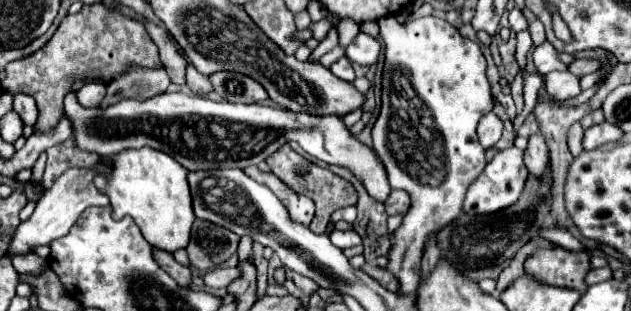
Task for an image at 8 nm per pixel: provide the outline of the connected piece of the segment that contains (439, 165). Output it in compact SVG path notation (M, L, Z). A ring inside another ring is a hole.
M384 16L378 20L380 24L380 38L384 42L384 70L382 70L382 106L380 106L380 114L374 122L374 128L372 128L372 146L378 154L378 158L382 160L382 164L386 166L386 172L388 172L388 180L390 180L390 186L392 188L400 188L400 190L406 190L412 204L410 204L410 210L406 212L404 220L402 220L402 226L394 232L394 238L392 238L392 248L390 248L390 264L388 264L388 270L392 274L396 274L396 278L400 280L400 290L398 292L408 292L408 290L416 290L418 286L418 278L420 278L420 260L422 260L422 254L424 254L424 248L426 248L426 242L430 236L434 236L436 232L440 232L444 226L448 226L452 220L456 220L456 216L460 216L460 206L464 204L464 194L470 186L470 182L474 182L478 178L478 174L484 170L486 166L486 156L484 156L484 148L480 146L478 142L478 136L476 136L476 126L480 122L482 116L486 116L492 108L494 108L494 96L492 96L492 90L490 90L490 82L486 78L486 58L484 54L480 52L480 46L468 38L462 38L460 32L448 24L446 20L438 18L438 16L422 16L422 18L416 18L416 20L408 20L404 24L400 24L394 16ZM404 100L416 100L412 102L410 108L404 110Z

